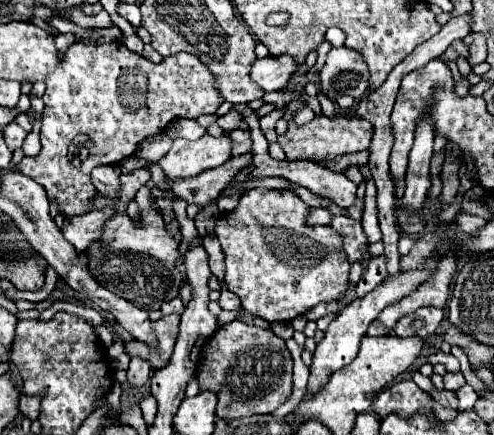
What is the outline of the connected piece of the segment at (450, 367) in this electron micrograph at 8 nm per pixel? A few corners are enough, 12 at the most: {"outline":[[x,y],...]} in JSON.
{"outline":[[438,351],[426,357],[432,365],[444,364],[448,372],[461,372],[451,353]]}

